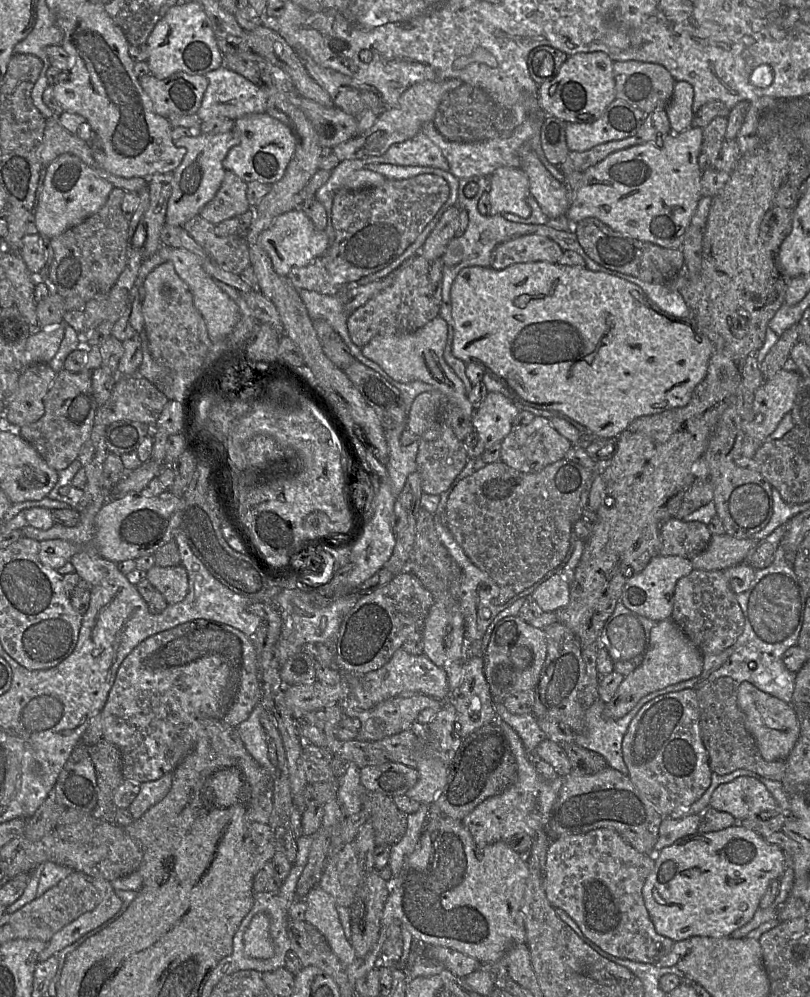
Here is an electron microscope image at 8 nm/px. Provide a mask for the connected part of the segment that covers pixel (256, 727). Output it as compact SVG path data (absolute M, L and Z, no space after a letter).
M258 703L249 717L236 728L247 752L263 769L274 777L276 767L269 760L267 746L267 739L272 740L261 724L261 713L262 707Z

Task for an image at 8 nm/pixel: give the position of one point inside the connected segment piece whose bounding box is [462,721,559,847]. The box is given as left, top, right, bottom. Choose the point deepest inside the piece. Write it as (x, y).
(526, 806)

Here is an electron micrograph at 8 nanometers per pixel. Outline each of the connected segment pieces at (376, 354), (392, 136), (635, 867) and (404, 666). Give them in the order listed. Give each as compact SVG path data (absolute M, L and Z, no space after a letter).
M437 316L422 328L411 333L376 335L361 348L361 351L366 358L381 366L394 380L401 383L422 381L430 384L443 393L449 402L459 407L466 416L472 417L475 409L469 402L463 382L444 359L447 338L447 322Z
M452 78L443 81L423 81L410 86L402 93L394 108L383 110L370 129L333 147L331 152L340 161L382 156L392 145L413 138L425 123L433 121L443 98L462 84L460 79Z
M601 828L592 830L585 834L564 836L551 841L546 853L545 893L548 901L554 908L565 911L581 928L584 935L606 953L621 959L656 964L663 956L667 955L671 951L672 946L674 945L674 941L670 938L659 935L656 932L654 924L650 919L650 916L644 904L643 887L647 877L653 870L653 867L654 860L651 856L635 850L618 833L613 830Z
M401 647L381 668L363 676L350 677L350 692L343 702L343 714L361 722L357 740L377 741L416 727L419 713L426 709L440 710L449 701L447 675L425 654L411 655Z

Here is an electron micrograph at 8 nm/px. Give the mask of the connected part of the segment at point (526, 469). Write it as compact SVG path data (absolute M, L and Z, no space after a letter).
M535 416L528 425L513 425L501 442L501 461L524 473L535 473L547 465L565 458L572 443L561 435L546 417Z

